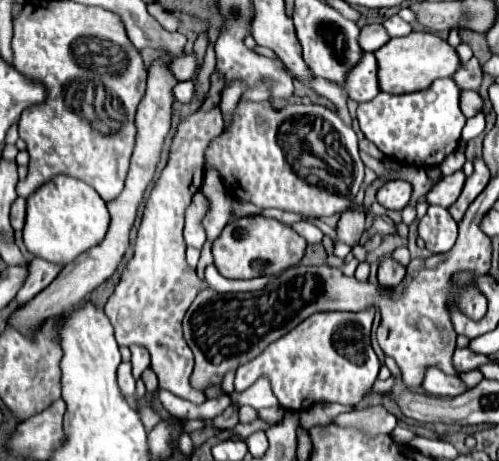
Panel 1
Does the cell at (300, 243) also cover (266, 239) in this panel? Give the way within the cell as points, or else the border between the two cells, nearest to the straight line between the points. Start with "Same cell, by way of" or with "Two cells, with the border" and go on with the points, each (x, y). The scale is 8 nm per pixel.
Same cell, by way of (297, 241)

